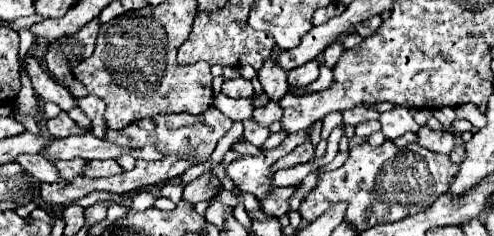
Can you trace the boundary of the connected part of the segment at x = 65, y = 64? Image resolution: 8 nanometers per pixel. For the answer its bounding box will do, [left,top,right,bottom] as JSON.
[45,19,99,99]

